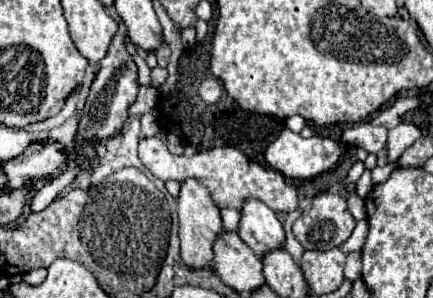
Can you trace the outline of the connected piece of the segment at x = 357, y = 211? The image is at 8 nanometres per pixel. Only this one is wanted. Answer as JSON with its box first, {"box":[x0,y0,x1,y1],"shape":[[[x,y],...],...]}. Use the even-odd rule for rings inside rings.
{"box":[347,184,365,222],"shape":[[[351,184],[351,186],[349,186],[349,192],[351,192],[351,196],[347,198],[349,212],[351,212],[351,216],[359,222],[359,220],[363,220],[363,218],[365,218],[365,204],[363,204],[363,200],[355,194],[355,184]]]}

